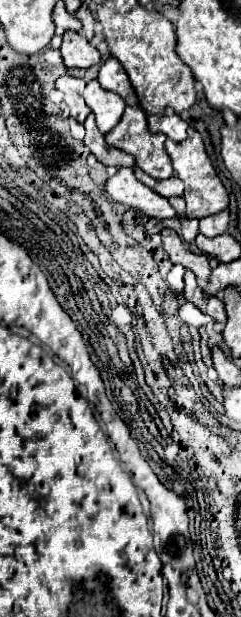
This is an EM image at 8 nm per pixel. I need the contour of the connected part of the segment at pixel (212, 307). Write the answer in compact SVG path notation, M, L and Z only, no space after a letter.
M211 296L207 298L205 306L203 306L203 312L209 314L213 320L217 322L225 322L225 308L223 308L223 302L217 298L217 296Z

